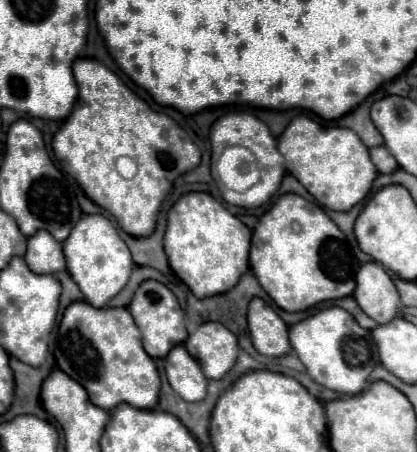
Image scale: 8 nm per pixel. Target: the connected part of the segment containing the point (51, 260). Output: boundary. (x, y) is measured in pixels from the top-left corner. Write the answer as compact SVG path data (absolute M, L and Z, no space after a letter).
M36 231L36 235L28 237L24 261L36 273L56 273L66 265L62 245L48 231Z

